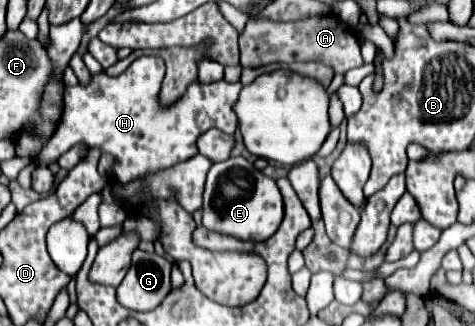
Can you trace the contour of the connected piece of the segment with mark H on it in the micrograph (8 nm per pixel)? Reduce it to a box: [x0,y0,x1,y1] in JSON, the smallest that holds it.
[35,56,243,186]

